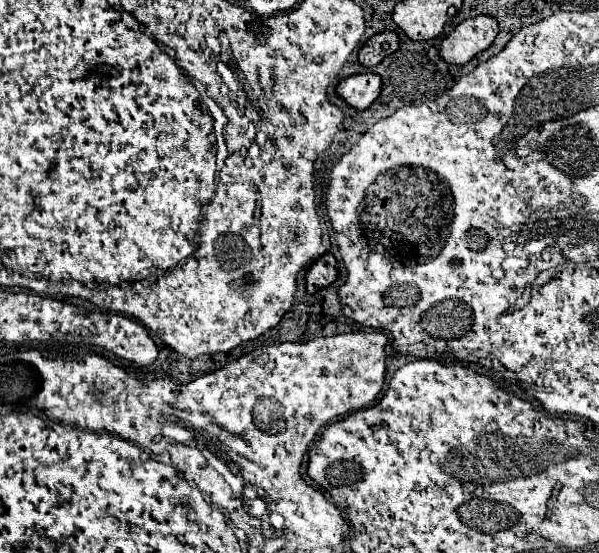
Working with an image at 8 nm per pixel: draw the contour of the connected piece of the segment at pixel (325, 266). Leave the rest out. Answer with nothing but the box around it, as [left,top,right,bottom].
[306,252,338,294]

